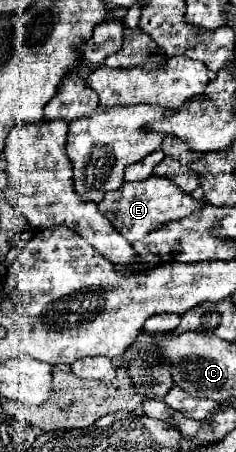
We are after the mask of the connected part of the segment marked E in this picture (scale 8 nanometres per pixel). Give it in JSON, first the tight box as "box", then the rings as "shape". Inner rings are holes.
{"box":[98,177,206,243],"shape":[[[148,177],[144,181],[134,181],[134,183],[124,183],[120,189],[106,193],[104,201],[98,203],[100,213],[104,213],[112,225],[132,243],[140,241],[140,237],[146,237],[148,233],[160,229],[160,225],[168,225],[168,221],[188,217],[192,213],[198,213],[204,209],[206,201],[196,201],[190,193],[184,193],[178,185],[172,185],[168,177]]]}

